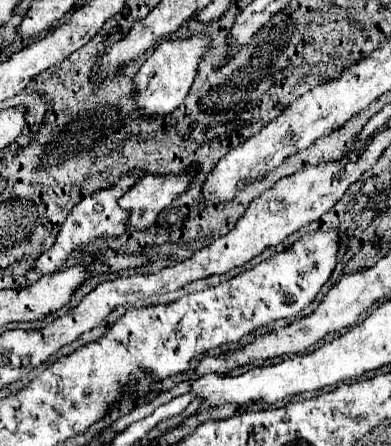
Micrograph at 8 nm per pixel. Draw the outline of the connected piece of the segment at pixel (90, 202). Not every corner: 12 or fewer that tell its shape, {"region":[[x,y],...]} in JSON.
{"region":[[143,170],[85,198],[69,212],[53,248],[25,284],[53,274],[75,248],[121,236],[129,212],[117,202]]}

